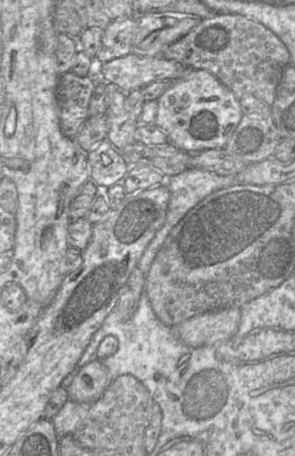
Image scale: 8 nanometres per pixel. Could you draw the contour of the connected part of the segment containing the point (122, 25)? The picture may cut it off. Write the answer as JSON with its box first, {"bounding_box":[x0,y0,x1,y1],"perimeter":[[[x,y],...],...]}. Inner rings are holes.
{"bounding_box":[93,16,136,66],"perimeter":[[[136,16],[112,20],[104,29],[101,46],[93,58],[95,66],[130,54],[136,30]]]}

